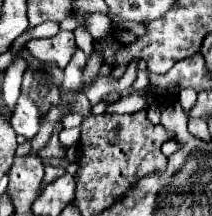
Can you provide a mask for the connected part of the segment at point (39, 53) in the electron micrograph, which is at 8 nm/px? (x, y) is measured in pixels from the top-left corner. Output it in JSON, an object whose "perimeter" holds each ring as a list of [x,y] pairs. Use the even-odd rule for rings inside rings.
{"perimeter":[[[59,31],[57,37],[29,39],[25,45],[27,51],[43,65],[57,65],[59,69],[65,69],[75,51],[75,37],[71,31]]]}

